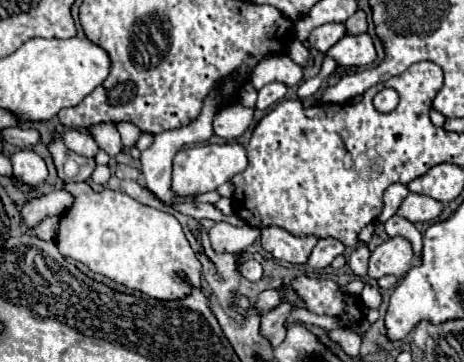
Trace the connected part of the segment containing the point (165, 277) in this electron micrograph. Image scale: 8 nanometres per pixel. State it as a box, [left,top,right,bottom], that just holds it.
[55,183,201,301]

